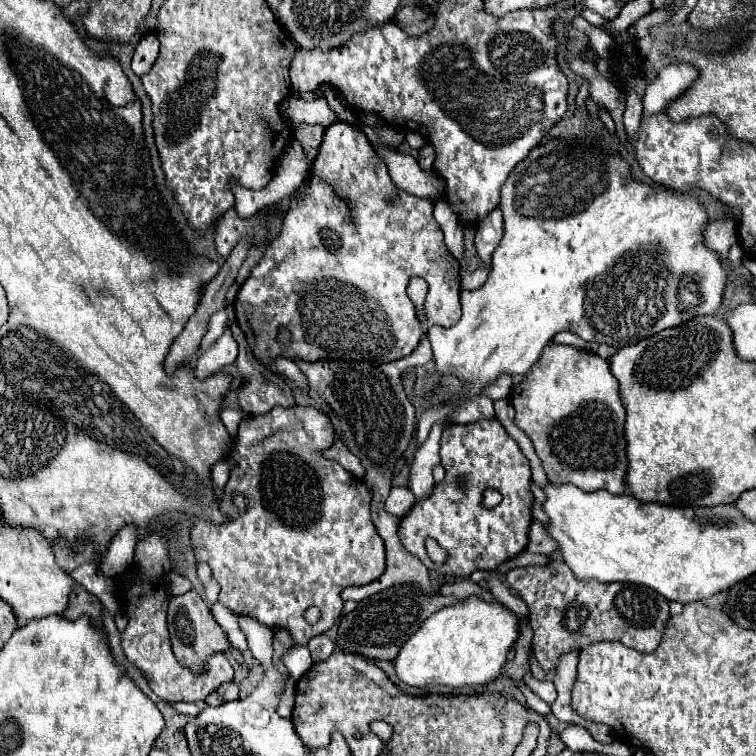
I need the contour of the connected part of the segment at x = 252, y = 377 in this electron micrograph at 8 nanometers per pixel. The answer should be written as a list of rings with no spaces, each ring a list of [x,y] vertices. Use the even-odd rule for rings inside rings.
[[[237,323],[231,325],[231,331],[239,343],[239,357],[235,363],[239,365],[239,373],[245,375],[243,391],[239,393],[241,409],[249,415],[263,415],[277,405],[293,407],[295,399],[289,383],[283,377],[271,373],[265,365],[261,365],[261,361],[257,361],[245,339],[245,333]]]

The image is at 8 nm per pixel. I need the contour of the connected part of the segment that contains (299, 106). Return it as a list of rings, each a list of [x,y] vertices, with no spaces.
[[[291,97],[283,105],[283,113],[293,127],[299,127],[299,123],[319,123],[327,127],[329,123],[337,121],[337,115],[333,113],[333,109],[329,109],[329,103],[325,99],[303,101],[303,99]]]

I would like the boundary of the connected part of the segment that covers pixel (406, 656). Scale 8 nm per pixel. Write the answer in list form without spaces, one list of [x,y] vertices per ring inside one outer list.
[[[467,597],[453,607],[433,613],[419,631],[405,641],[397,659],[397,677],[413,687],[445,685],[449,689],[481,689],[495,681],[511,645],[519,637],[519,619],[503,603]]]

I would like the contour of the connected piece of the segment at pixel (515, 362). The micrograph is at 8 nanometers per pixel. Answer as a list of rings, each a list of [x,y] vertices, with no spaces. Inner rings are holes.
[[[547,139],[545,145],[533,147],[529,155],[525,157],[525,167],[519,167],[519,179],[507,179],[503,189],[501,189],[501,203],[499,207],[503,209],[503,219],[505,219],[505,235],[501,245],[493,253],[493,271],[489,273],[487,283],[477,289],[477,291],[461,291],[461,305],[463,305],[463,317],[453,325],[453,327],[431,327],[427,337],[431,341],[433,357],[437,363],[437,373],[453,373],[461,379],[465,379],[465,389],[461,391],[459,397],[459,411],[451,413],[447,417],[449,423],[475,423],[479,419],[493,417],[493,401],[489,397],[479,397],[479,391],[495,381],[499,373],[509,373],[509,375],[525,375],[531,365],[539,359],[543,347],[551,341],[551,337],[559,331],[573,331],[585,341],[595,341],[595,343],[607,343],[613,347],[627,347],[635,345],[663,329],[677,327],[695,315],[713,315],[723,299],[723,291],[727,285],[727,269],[723,267],[719,255],[705,245],[703,239],[703,229],[707,223],[713,223],[717,219],[727,219],[733,217],[727,209],[727,205],[721,205],[715,201],[715,197],[709,197],[709,193],[701,189],[691,189],[691,191],[675,191],[667,189],[661,185],[647,185],[637,179],[633,179],[629,163],[625,157],[619,153],[607,153],[601,151],[599,145],[595,143],[585,143],[585,141],[567,141],[567,139]]]

